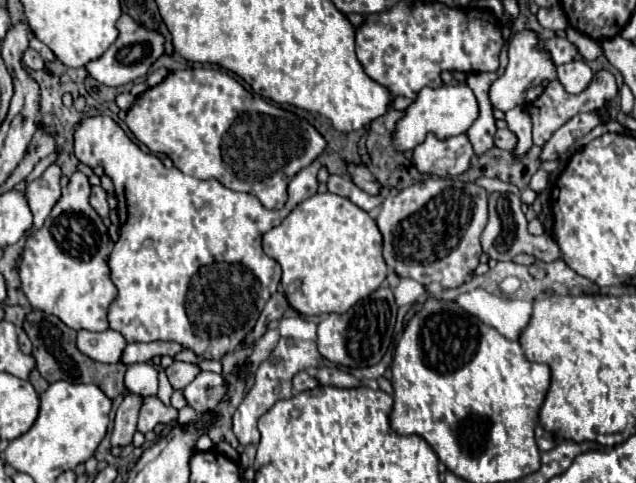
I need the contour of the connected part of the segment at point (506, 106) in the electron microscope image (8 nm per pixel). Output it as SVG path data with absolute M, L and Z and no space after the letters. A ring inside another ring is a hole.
M519 31L519 33L515 33L515 39L509 45L507 69L489 89L489 101L491 101L491 105L495 109L505 113L505 111L513 109L515 105L525 103L525 93L527 93L529 87L535 87L535 85L541 85L543 81L555 79L555 65L553 65L551 57L547 57L547 53L535 49L537 41L539 41L539 35L533 33L533 31Z

